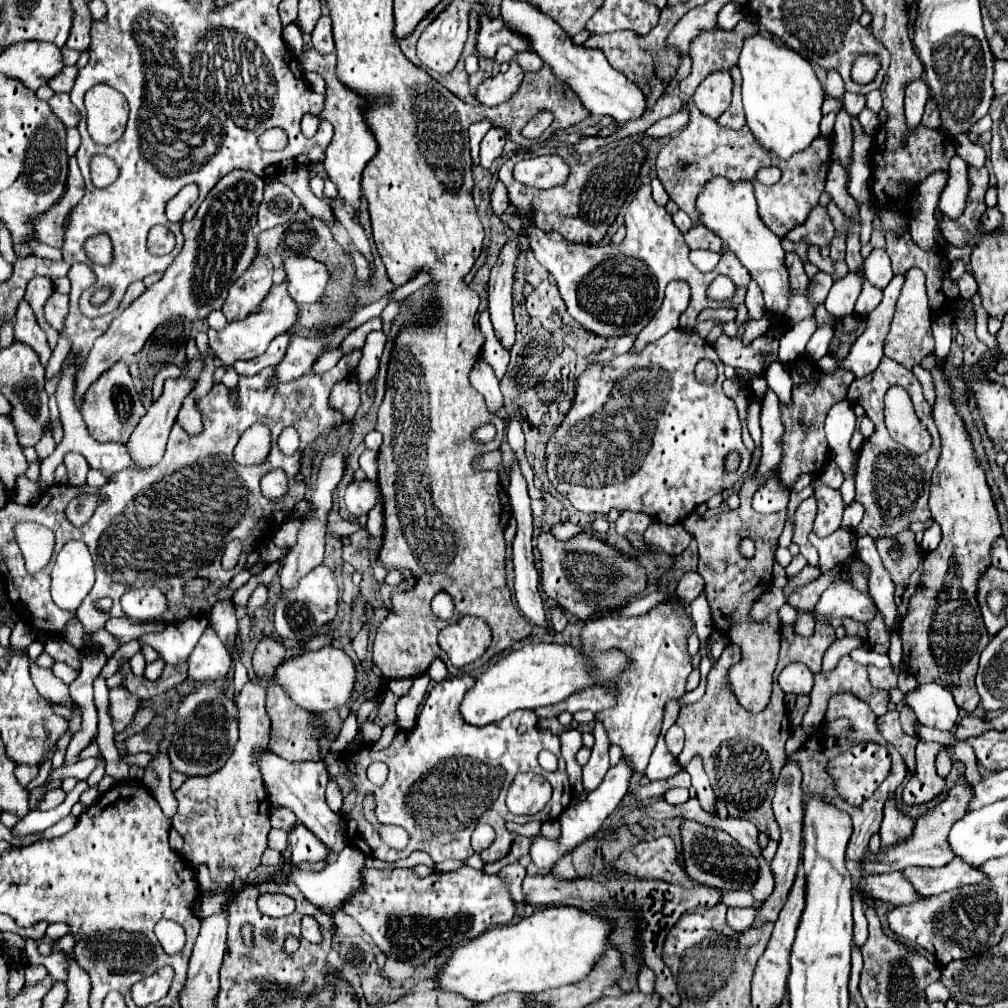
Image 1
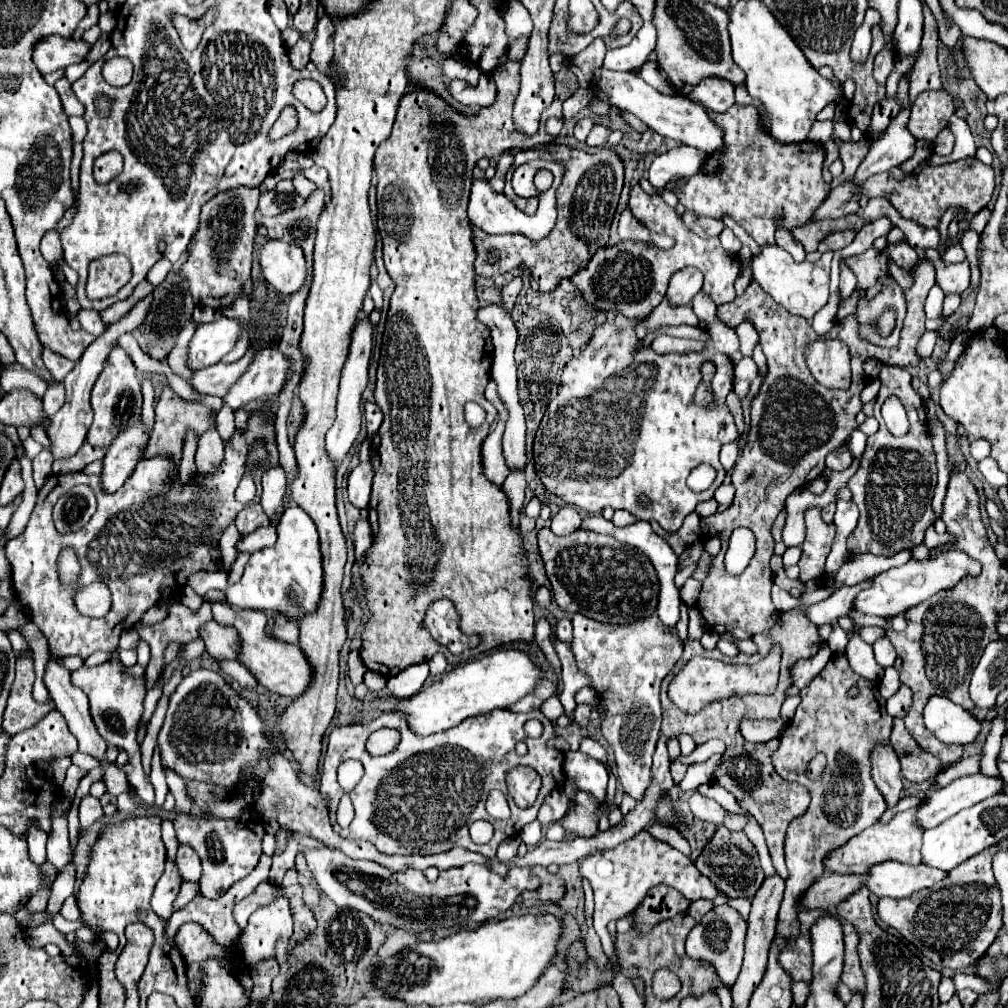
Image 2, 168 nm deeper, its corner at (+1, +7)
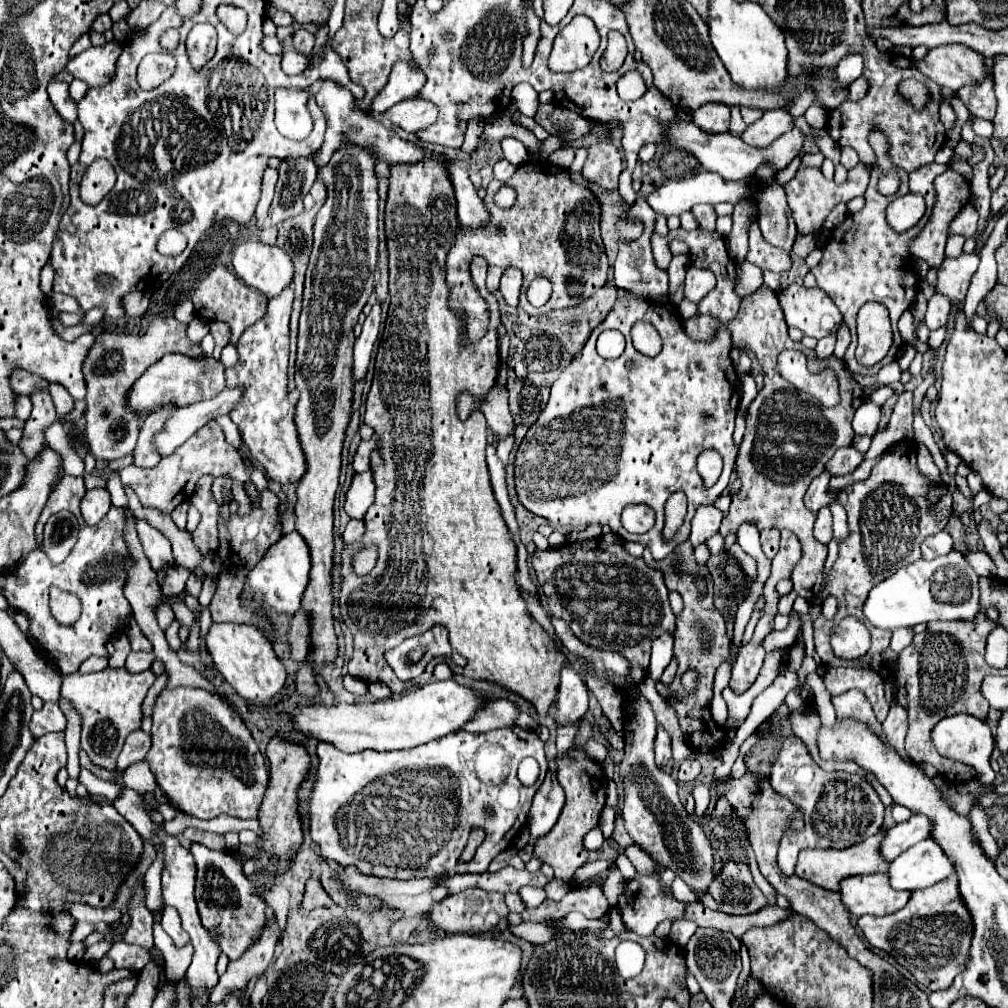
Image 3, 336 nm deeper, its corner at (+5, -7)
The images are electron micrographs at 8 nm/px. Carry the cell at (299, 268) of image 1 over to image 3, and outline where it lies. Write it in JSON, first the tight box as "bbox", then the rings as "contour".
{"bbox":[232,242,294,298],"contour":[[[244,242],[234,250],[232,256],[234,272],[254,290],[266,298],[274,298],[294,280],[294,262],[278,246],[262,242]]]}

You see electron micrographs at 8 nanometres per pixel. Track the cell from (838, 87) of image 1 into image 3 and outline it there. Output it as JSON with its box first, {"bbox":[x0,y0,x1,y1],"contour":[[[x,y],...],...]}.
{"bbox":[804,104,828,129],"contour":[[[812,104],[804,113],[804,117],[813,129],[820,129],[827,124],[828,113],[817,104]]]}

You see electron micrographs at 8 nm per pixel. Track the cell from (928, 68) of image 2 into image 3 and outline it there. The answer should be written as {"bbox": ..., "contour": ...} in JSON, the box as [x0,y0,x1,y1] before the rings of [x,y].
{"bbox":[940,102,956,128],"contour":[[[940,102],[940,120],[942,120],[942,124],[946,126],[946,128],[952,128],[952,124],[954,124],[954,120],[956,120],[956,116],[954,116],[954,110],[952,110],[952,106],[948,104],[948,102]]]}

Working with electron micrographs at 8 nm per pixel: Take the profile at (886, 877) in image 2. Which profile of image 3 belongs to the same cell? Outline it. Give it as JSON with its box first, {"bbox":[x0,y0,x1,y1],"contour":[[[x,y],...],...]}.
{"bbox":[840,874,912,918],"contour":[[[864,874],[840,882],[842,902],[856,918],[864,914],[884,916],[906,906],[912,892],[894,890],[886,874]]]}

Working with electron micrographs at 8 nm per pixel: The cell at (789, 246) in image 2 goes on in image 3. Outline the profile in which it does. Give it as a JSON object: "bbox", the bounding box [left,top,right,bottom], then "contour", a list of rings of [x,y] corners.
{"bbox":[758,180,798,252],"contour":[[[774,180],[764,182],[762,186],[764,190],[758,198],[758,224],[762,236],[766,238],[768,244],[790,252],[798,232],[786,204],[784,188]]]}

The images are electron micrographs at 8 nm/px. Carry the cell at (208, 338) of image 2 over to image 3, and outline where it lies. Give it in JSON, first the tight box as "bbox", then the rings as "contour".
{"bbox":[128,354,226,412],"contour":[[[166,354],[160,362],[150,366],[132,386],[132,390],[128,394],[130,406],[136,412],[150,412],[150,410],[164,406],[166,402],[174,402],[178,406],[188,406],[188,404],[212,398],[226,386],[224,370],[226,368],[222,366],[222,362],[214,360],[212,356],[186,358],[184,354]]]}

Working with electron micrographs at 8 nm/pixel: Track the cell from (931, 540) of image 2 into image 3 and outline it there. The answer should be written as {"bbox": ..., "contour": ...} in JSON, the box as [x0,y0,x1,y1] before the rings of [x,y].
{"bbox":[963,552,997,578],"contour":[[[965,552],[963,555],[979,576],[987,578],[997,576],[995,564],[986,552]]]}

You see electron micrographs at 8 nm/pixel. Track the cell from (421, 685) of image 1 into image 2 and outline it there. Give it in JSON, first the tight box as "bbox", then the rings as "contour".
{"bbox":[386,662,428,698],"contour":[[[422,662],[422,664],[402,670],[396,676],[390,676],[386,680],[386,688],[392,696],[406,698],[406,696],[412,696],[416,690],[420,690],[422,684],[426,682],[426,678],[428,678],[428,664]]]}

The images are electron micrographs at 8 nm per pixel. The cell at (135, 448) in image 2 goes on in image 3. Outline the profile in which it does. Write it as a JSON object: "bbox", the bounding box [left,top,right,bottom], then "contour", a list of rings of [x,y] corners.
{"bbox":[80,488,112,526],"contour":[[[94,488],[94,490],[88,490],[84,494],[80,508],[82,508],[82,516],[84,516],[86,524],[94,526],[106,516],[110,506],[112,506],[110,492],[106,488]]]}

